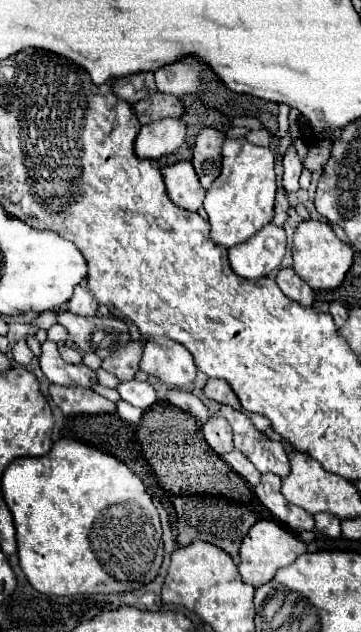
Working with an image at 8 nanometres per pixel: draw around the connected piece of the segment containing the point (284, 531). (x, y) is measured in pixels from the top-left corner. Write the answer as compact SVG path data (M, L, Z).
M258 520L240 544L240 566L238 566L238 570L240 570L240 576L244 582L258 588L258 586L266 584L276 574L278 568L292 564L304 552L306 552L306 544L296 534L292 534L288 528L284 528L278 522Z

